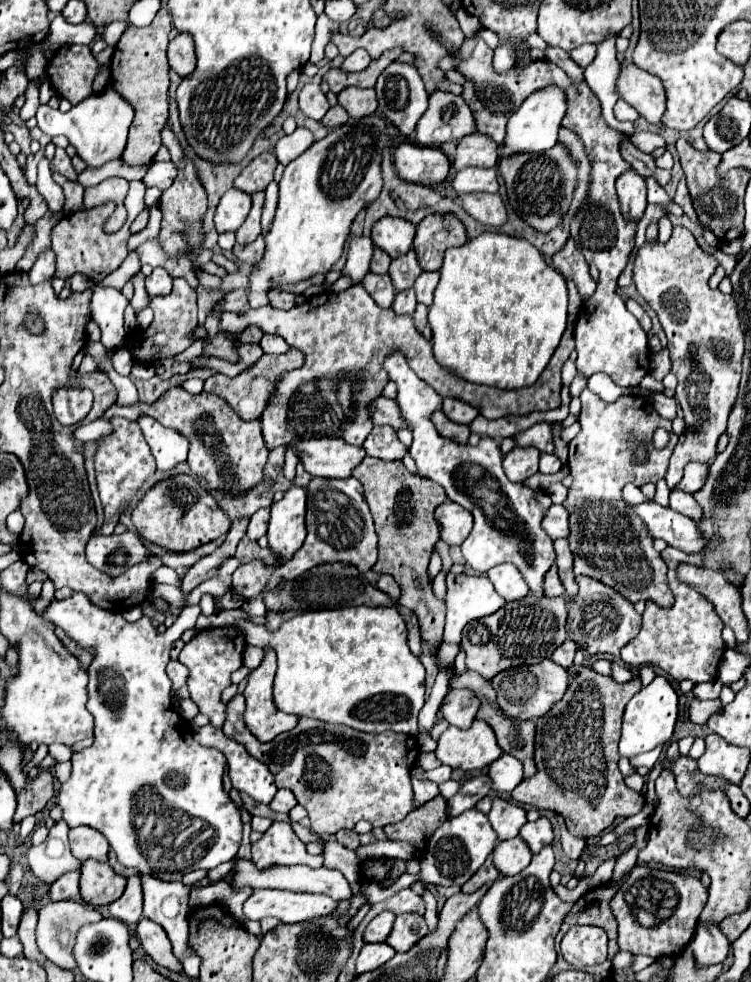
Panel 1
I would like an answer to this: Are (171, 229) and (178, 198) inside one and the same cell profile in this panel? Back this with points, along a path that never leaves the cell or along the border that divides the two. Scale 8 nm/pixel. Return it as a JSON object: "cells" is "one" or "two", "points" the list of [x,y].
{"cells":"one","points":[[174,218]]}

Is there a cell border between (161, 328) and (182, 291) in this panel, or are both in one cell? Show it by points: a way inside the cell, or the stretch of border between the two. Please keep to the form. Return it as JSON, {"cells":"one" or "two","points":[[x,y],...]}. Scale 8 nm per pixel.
{"cells":"one","points":[[168,313],[182,300]]}

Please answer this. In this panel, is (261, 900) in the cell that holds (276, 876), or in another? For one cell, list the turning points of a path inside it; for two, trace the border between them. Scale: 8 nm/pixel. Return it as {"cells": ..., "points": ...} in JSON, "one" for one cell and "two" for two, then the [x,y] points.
{"cells":"two","points":[[253,890],[283,889],[288,891],[297,891],[304,893],[319,893],[327,895],[328,897],[334,899],[335,902],[338,902]]}

